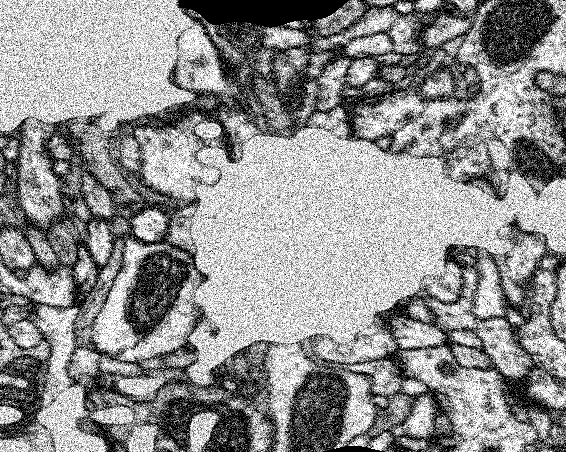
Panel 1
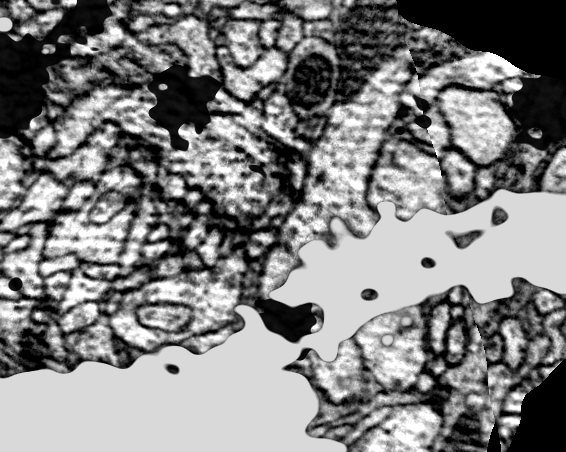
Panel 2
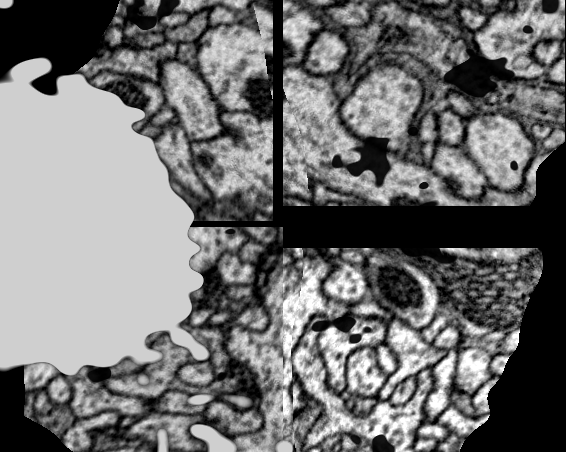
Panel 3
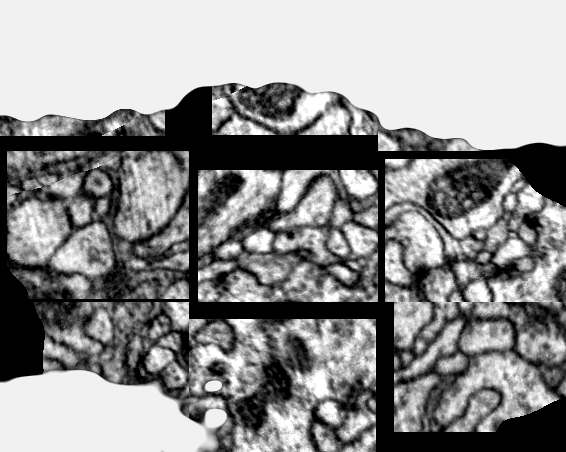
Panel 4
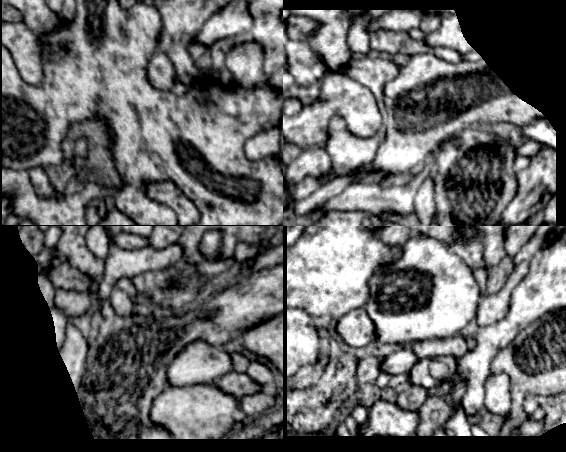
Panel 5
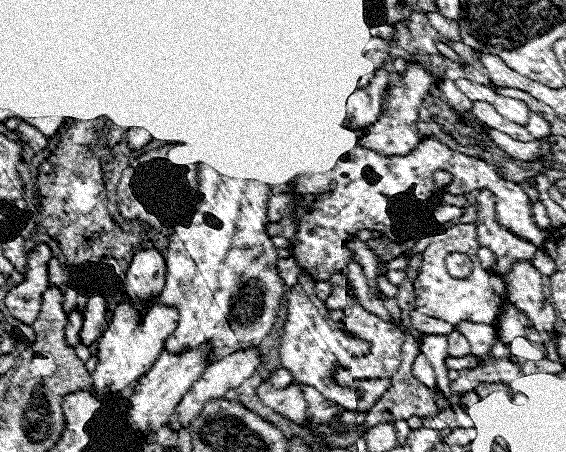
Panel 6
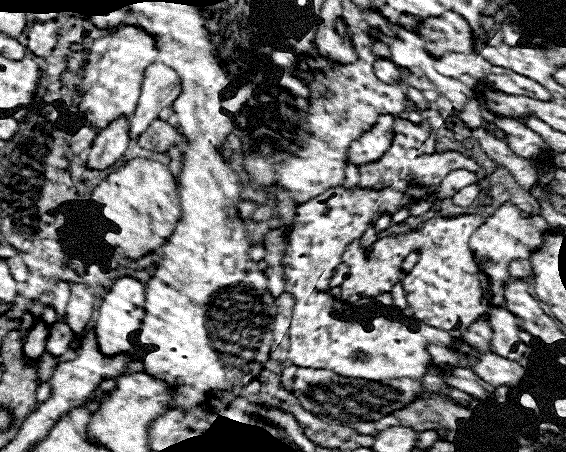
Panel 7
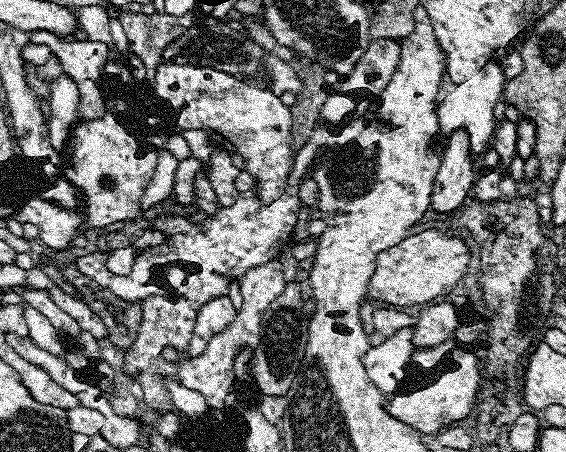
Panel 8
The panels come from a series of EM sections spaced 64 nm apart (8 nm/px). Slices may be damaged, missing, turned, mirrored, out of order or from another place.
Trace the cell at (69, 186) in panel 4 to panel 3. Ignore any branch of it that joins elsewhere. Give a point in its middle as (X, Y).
(460, 105)

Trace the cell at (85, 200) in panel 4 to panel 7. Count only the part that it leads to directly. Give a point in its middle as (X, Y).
(114, 142)

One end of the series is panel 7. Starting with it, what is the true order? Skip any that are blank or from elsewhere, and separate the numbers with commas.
7, 8, 6, 2, 3, 5, 1, 4

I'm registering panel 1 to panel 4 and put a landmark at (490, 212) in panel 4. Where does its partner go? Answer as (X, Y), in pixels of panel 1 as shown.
(361, 419)

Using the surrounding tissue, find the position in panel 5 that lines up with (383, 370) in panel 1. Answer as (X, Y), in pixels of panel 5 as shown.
(362, 73)

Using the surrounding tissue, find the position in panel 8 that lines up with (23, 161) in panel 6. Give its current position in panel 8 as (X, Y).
(561, 316)

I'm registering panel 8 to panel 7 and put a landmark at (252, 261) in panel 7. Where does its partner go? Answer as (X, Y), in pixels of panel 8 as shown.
(326, 219)

